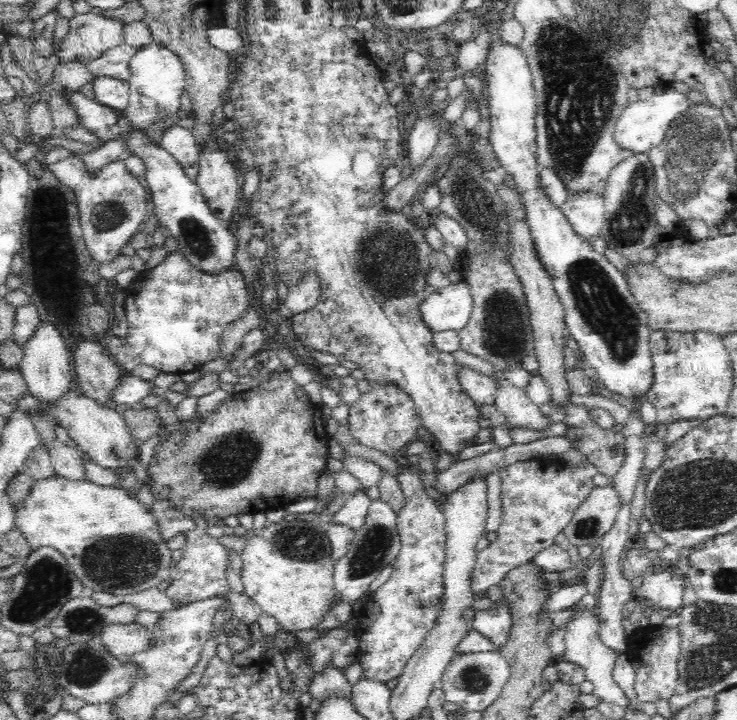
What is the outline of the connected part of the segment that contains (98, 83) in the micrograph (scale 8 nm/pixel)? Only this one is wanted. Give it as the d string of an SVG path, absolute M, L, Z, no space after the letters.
M95 77L91 84L94 89L94 98L103 105L115 108L122 112L129 103L129 81L116 80L112 77Z

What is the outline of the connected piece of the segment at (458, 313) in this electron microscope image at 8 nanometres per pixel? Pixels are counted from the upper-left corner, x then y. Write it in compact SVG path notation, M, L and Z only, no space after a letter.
M459 281L444 288L435 289L418 305L421 319L432 334L461 331L469 321L472 297L466 284Z

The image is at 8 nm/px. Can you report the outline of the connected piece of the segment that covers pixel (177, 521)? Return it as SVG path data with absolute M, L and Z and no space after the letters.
M164 500L153 502L152 513L157 524L159 537L163 542L167 543L174 536L178 536L182 532L190 532L190 530L196 528L196 522L176 512L176 509Z

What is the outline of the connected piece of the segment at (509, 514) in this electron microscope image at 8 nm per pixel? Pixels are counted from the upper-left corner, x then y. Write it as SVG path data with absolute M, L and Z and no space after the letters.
M557 457L534 458L510 464L499 470L501 476L502 518L497 539L477 553L470 571L469 587L473 597L485 596L486 590L498 584L507 572L526 564L541 550L554 543L557 534L596 486L592 478L597 470L587 462L568 464Z

